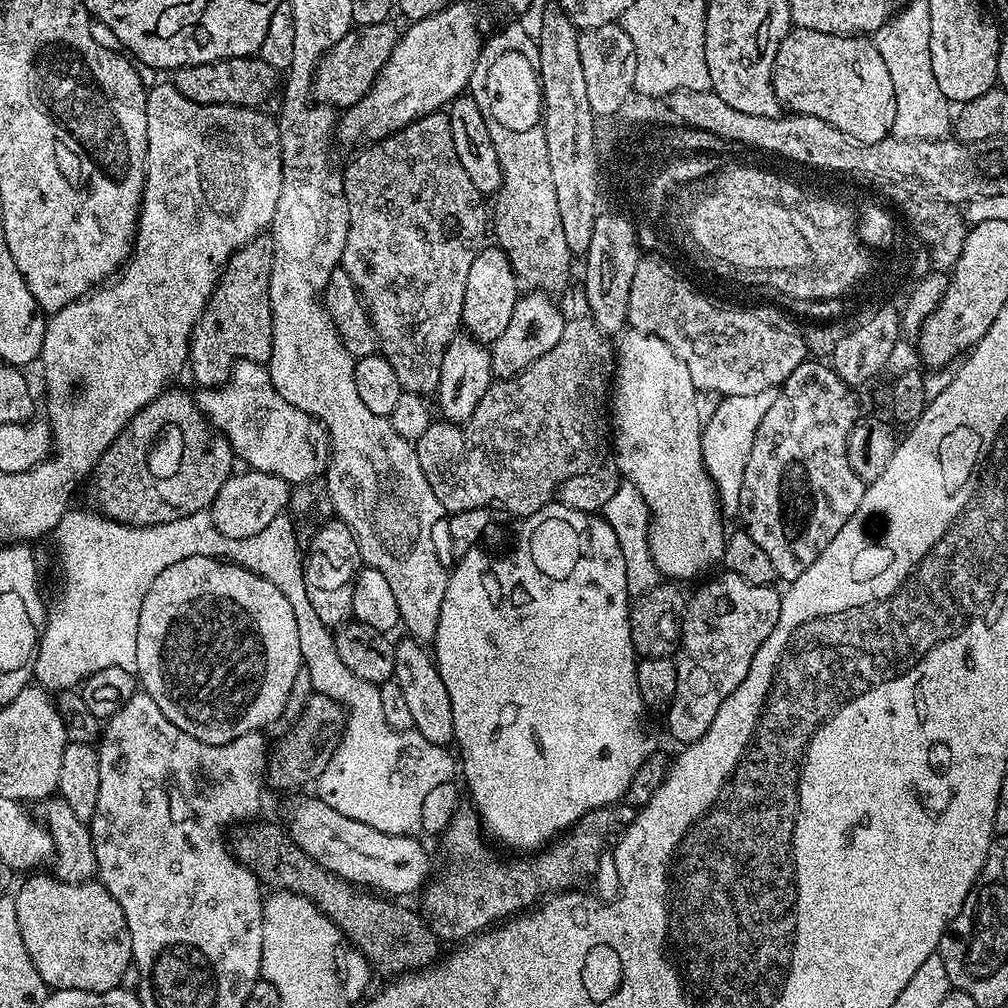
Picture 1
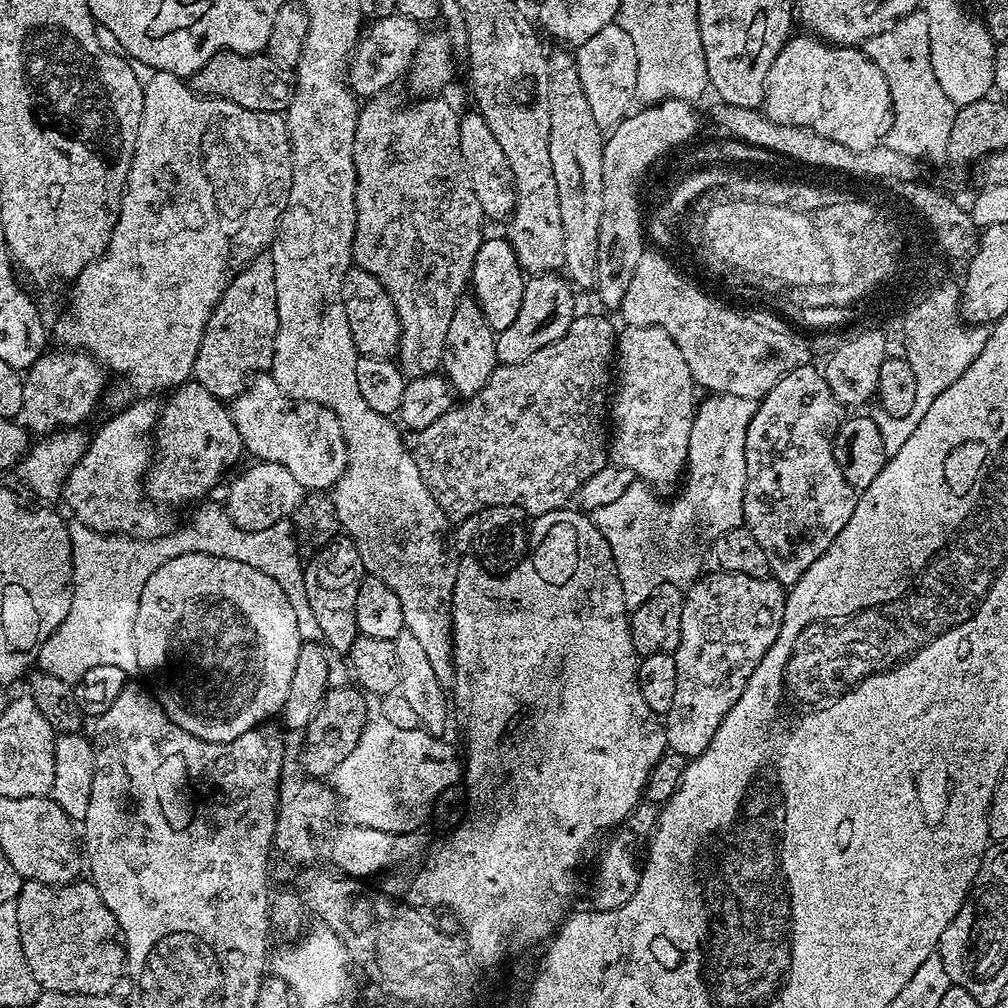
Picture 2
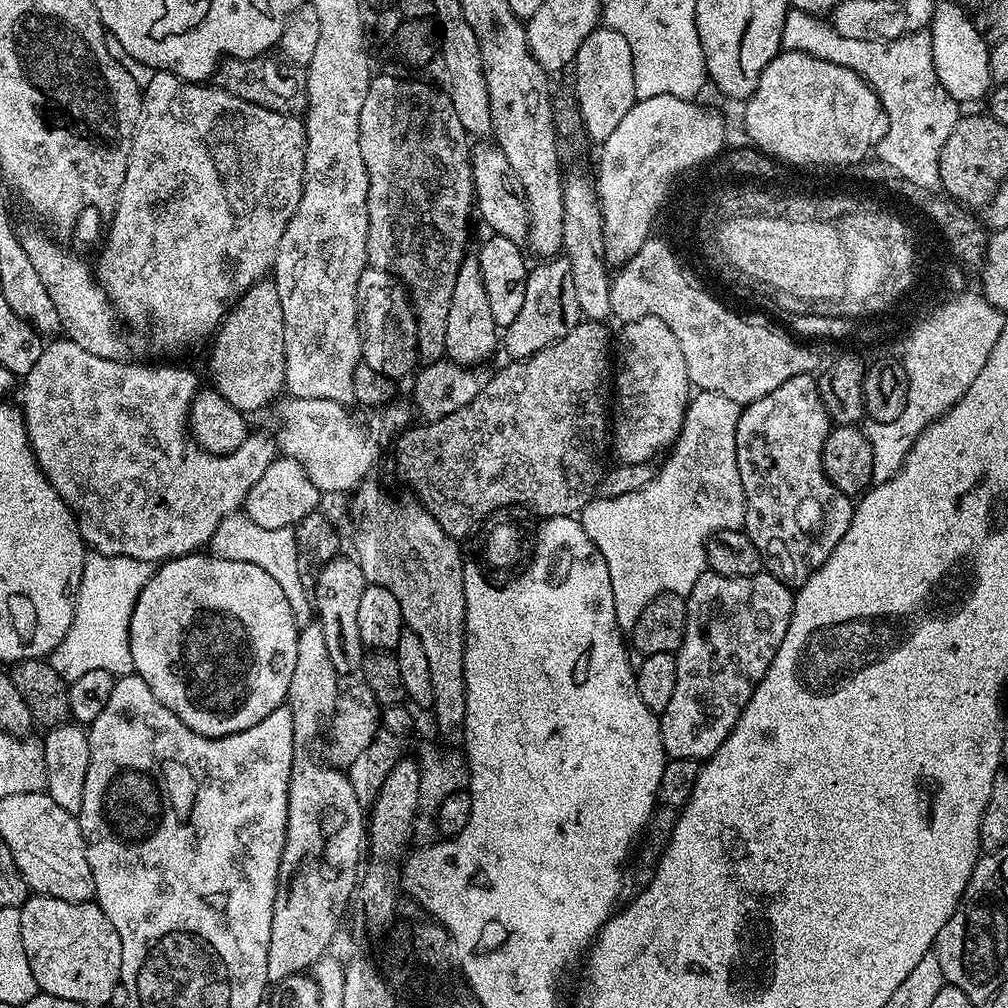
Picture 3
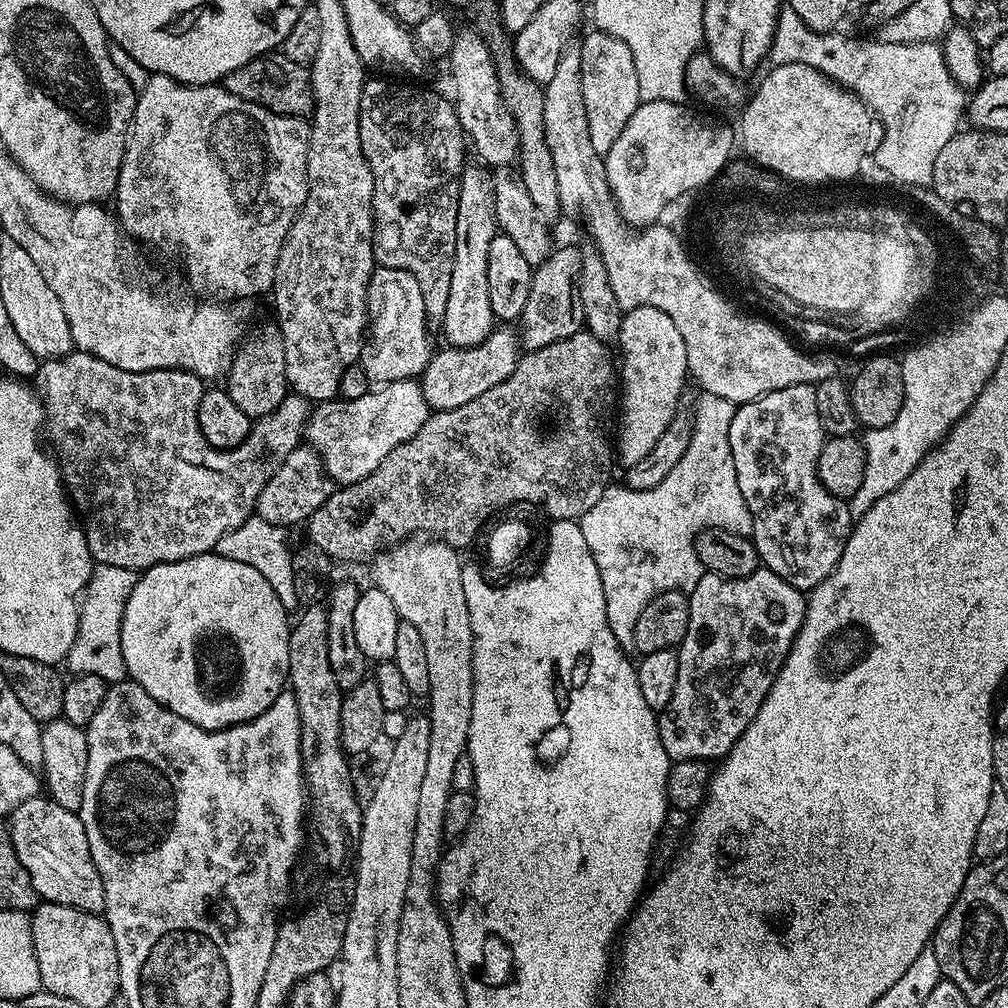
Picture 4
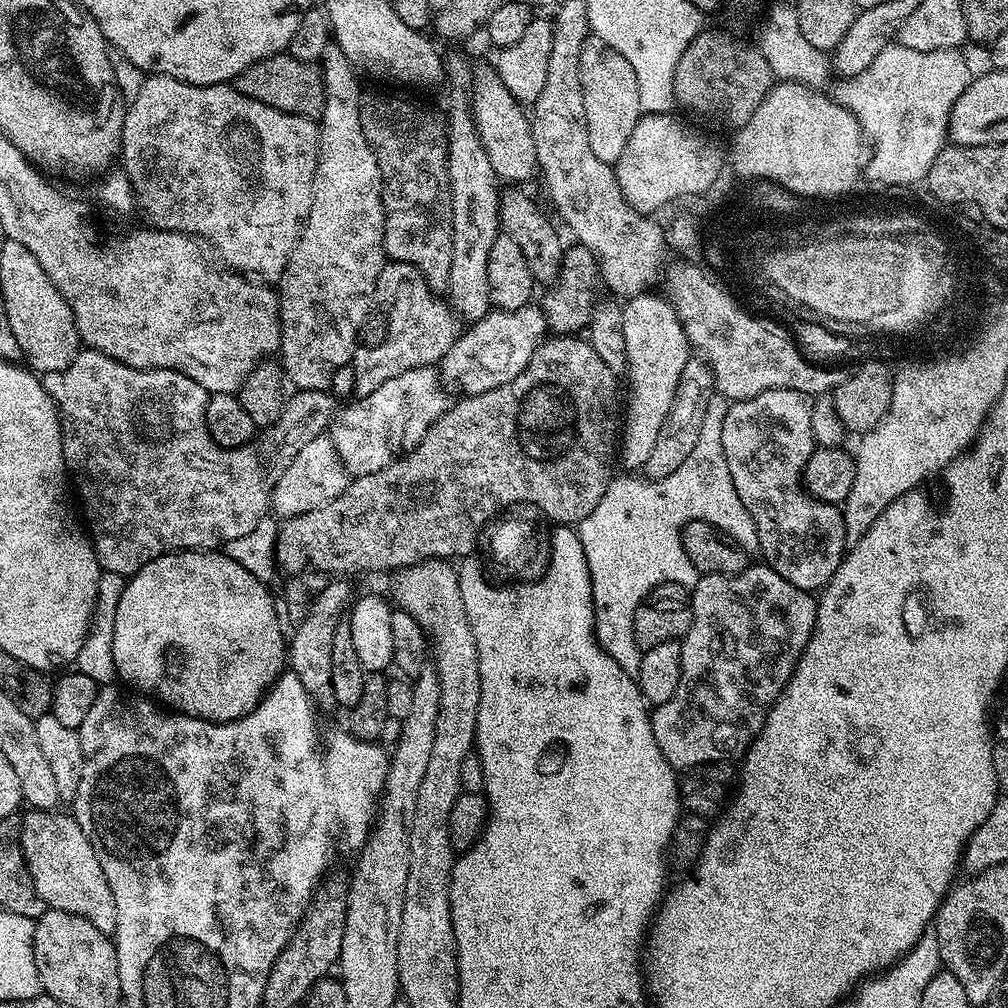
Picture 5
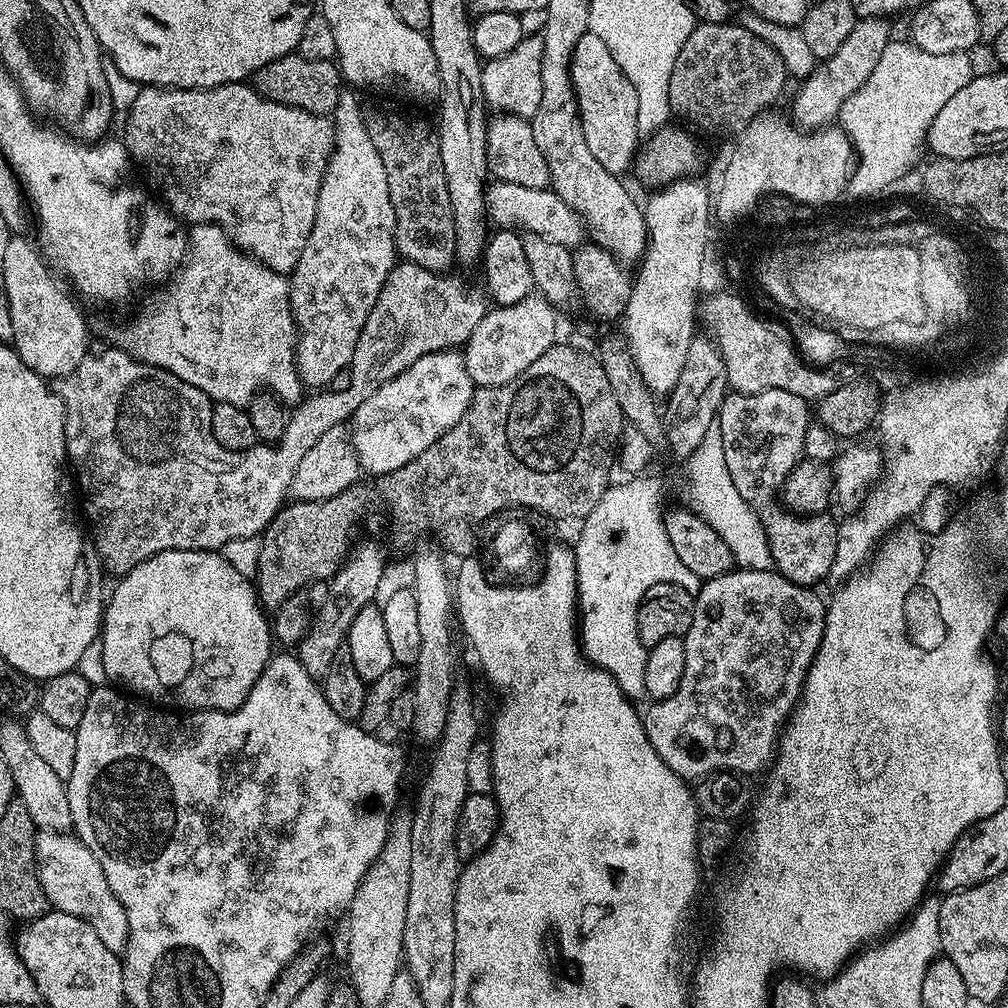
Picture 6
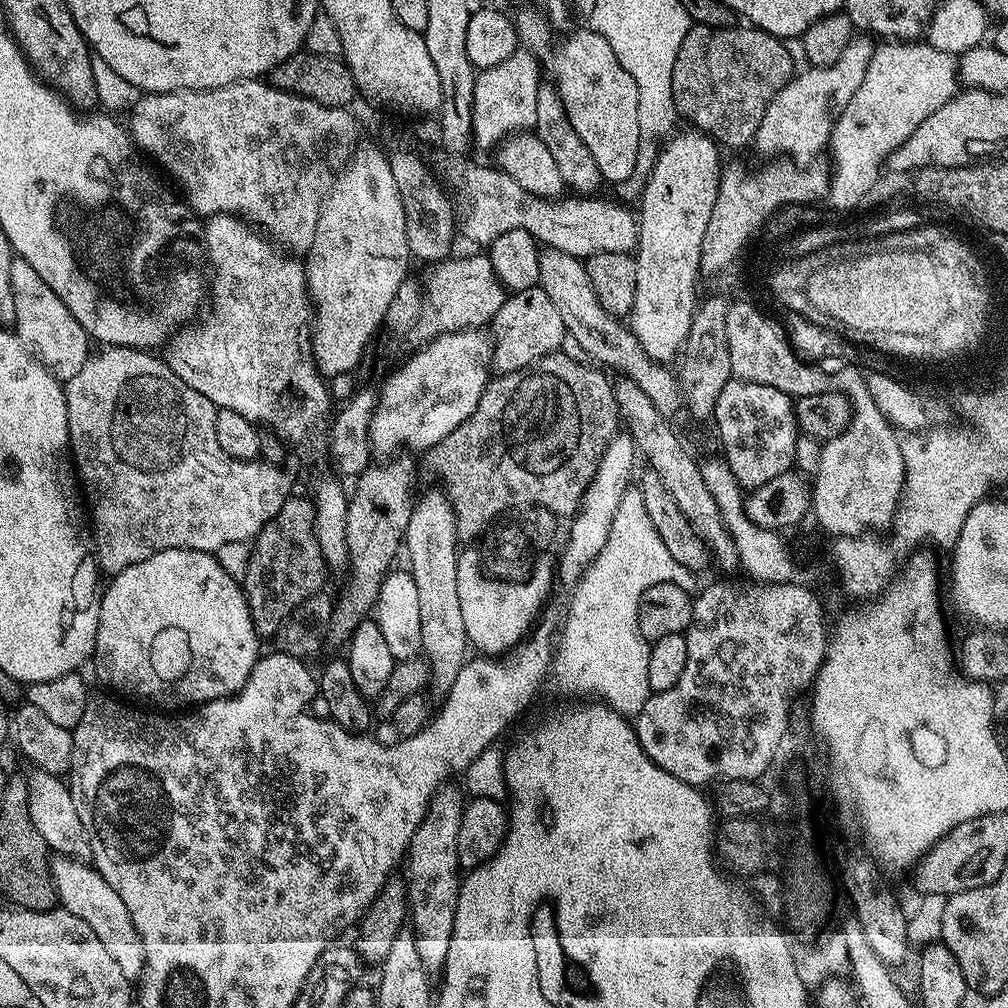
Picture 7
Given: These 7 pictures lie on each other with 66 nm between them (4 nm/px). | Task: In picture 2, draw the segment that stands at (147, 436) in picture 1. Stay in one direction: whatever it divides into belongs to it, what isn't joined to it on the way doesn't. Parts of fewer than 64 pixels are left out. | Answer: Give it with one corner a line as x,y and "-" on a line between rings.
189,379
188,383
180,385
168,398
159,409
154,429
155,460
154,467
146,476
147,499
156,506
192,504
200,499
203,501
203,496
223,478
224,472
230,471
239,462
240,456
245,455
242,434
238,434
238,426
234,426
229,405
210,394
210,390
206,390
206,386
202,386
197,380

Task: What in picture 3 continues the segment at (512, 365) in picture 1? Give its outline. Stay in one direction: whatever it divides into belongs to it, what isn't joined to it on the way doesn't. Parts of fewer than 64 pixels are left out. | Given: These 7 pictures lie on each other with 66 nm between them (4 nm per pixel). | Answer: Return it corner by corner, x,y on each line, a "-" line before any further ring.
548,258
540,265
533,267
526,278
526,299
522,302
522,310
518,318
510,322
508,328
502,332
502,348
509,352
509,357
523,358
538,354
546,346
558,342
558,338
566,338
570,330
579,324
582,317
578,306
578,294
574,294
574,274
570,274
570,262
566,258

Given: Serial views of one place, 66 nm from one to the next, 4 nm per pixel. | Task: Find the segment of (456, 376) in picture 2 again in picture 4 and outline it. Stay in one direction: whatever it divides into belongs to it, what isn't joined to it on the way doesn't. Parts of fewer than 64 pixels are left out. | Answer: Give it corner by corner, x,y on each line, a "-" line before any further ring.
465,167
460,176
460,198
456,237
454,238
454,270
450,273
450,295
442,321
444,336
454,348
477,348
497,327
498,321
490,310
490,286
486,261
490,258
490,242
498,235
495,218
493,173
487,167

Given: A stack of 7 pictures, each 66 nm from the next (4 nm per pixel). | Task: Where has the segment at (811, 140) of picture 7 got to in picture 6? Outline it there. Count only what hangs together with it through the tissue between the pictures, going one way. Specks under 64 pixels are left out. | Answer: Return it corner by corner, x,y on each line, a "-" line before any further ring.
866,16
857,19
854,30
850,30
850,38
842,42
842,47
828,60
821,61
808,77
805,77
796,97
792,100
791,119
806,130
827,127
838,117
846,98
861,88
862,83
870,78
875,66
882,58
882,50
891,44
894,33
887,19
878,16

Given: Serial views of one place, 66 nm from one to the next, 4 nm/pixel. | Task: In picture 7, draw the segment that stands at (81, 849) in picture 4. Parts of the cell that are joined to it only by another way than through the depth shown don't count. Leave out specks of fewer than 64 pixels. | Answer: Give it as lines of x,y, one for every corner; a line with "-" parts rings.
53,855
50,860
52,881
56,887
56,898
59,907
64,908
74,918
82,918
94,934
98,934
98,942
106,946
106,950
118,962
122,974
126,974
129,982
139,981
144,972
144,947
138,930
134,930
134,922
130,918
130,910
118,898
118,894
110,887
110,882
102,878
102,874
91,863
81,862
62,856

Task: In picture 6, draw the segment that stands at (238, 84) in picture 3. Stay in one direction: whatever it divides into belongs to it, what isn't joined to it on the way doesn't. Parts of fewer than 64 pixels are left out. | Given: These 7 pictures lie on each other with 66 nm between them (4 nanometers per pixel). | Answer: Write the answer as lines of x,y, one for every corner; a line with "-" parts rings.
299,54
266,62
266,66
262,66
251,76
250,83
267,100
301,108
319,116
328,116
335,110
342,91
341,71
333,61
302,58

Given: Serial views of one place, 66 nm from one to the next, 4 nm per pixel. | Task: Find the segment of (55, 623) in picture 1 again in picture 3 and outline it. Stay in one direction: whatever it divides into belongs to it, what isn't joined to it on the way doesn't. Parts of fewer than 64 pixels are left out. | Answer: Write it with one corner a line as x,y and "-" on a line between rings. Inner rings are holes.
233,514
218,522
206,548
218,558
245,560
266,570
266,574
270,574
270,578
282,586
282,594
286,594
286,602
290,602
290,610
296,615
297,621
308,622
313,619
314,604
309,589
308,592
304,589
304,580
300,577
301,557
298,555
296,537
289,529
266,530
266,526
258,526
246,514
-
101,552
85,555
70,630
66,630
66,638
62,638
50,657
52,668
60,677
71,682
90,670
106,670
117,678
133,675
128,622
138,594
153,571
153,565
147,560
107,556

